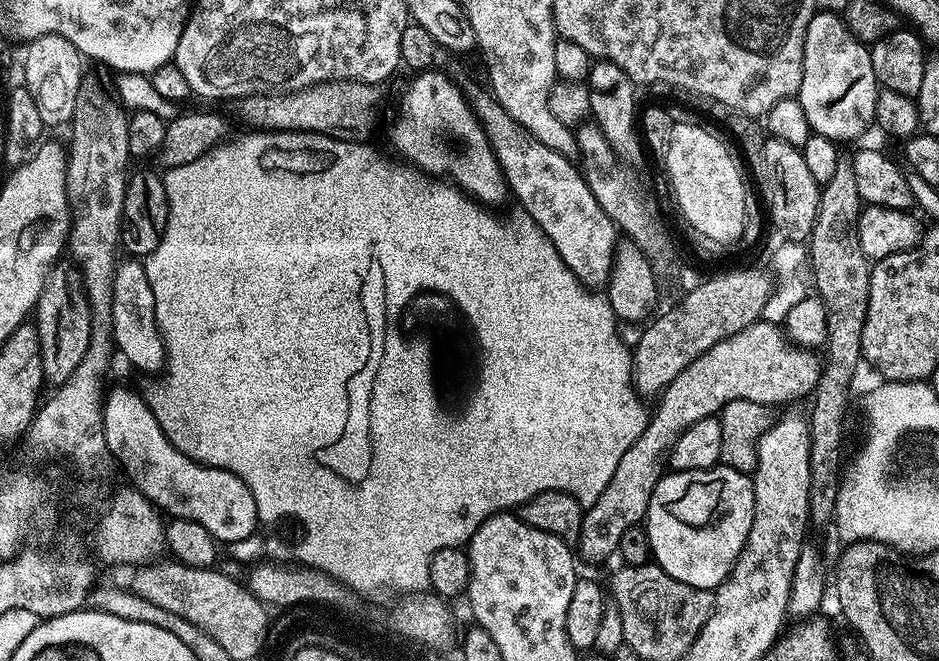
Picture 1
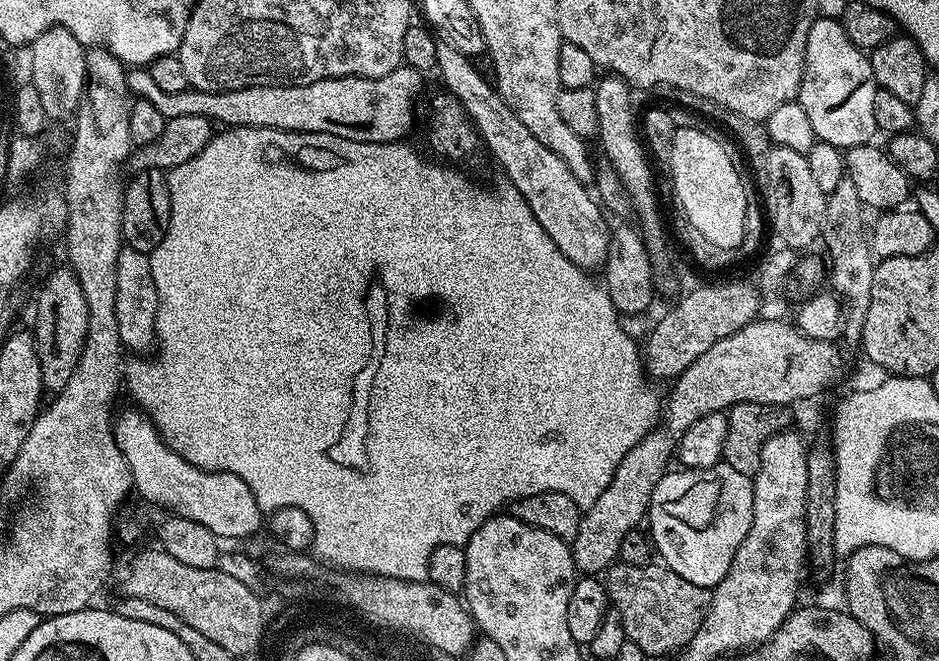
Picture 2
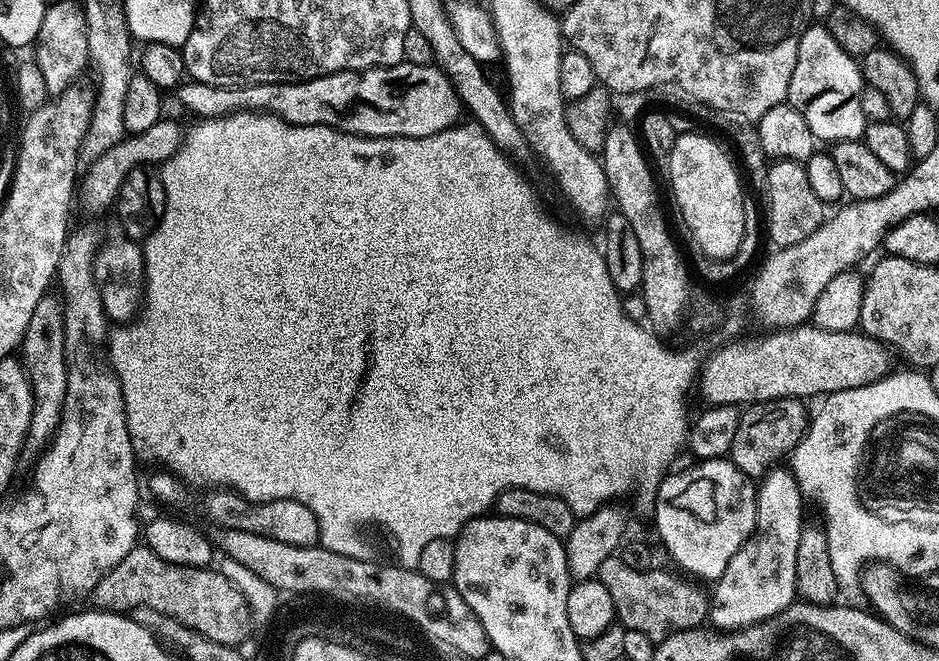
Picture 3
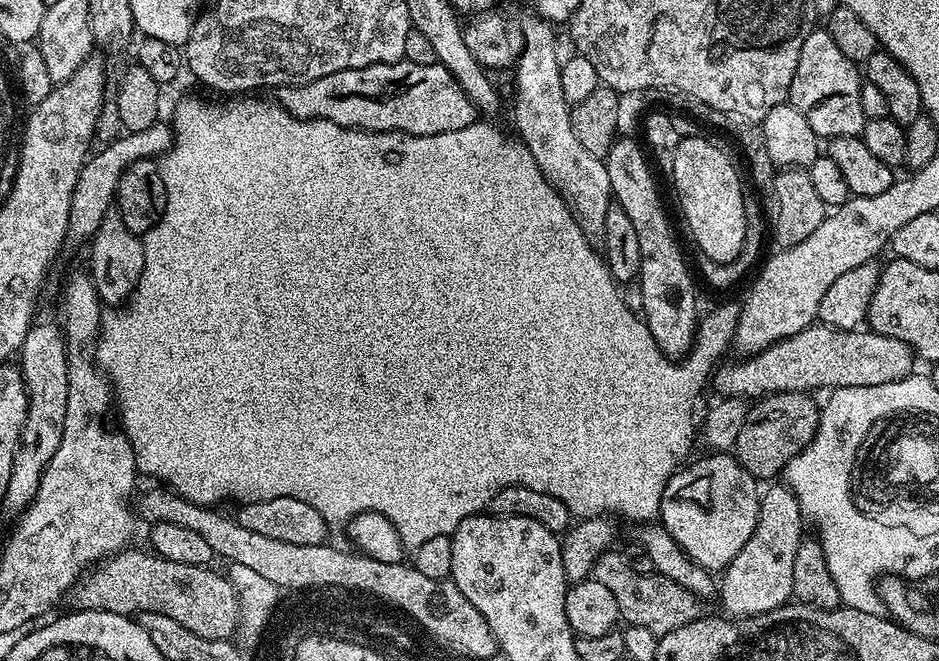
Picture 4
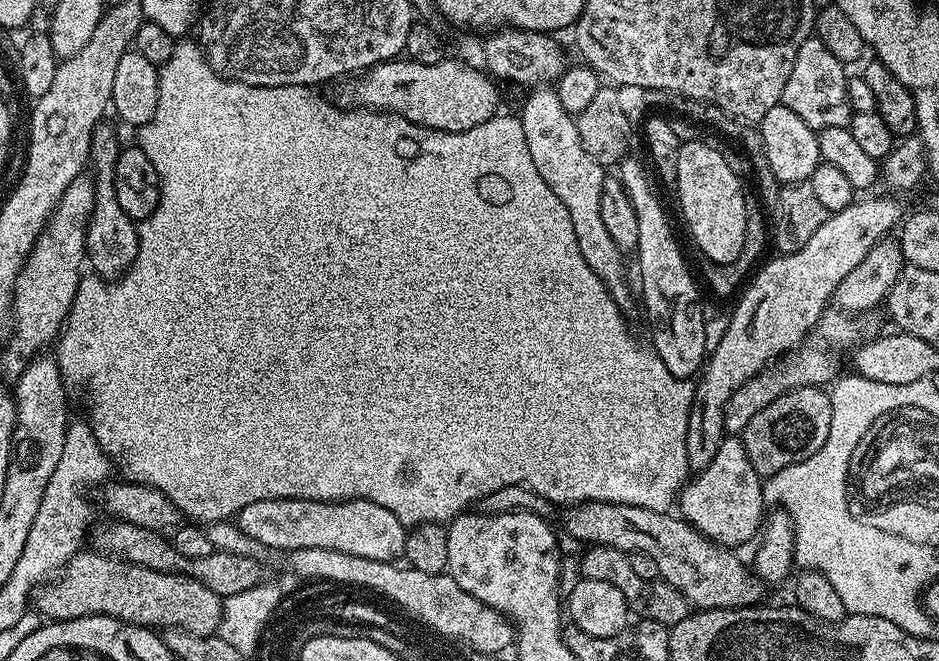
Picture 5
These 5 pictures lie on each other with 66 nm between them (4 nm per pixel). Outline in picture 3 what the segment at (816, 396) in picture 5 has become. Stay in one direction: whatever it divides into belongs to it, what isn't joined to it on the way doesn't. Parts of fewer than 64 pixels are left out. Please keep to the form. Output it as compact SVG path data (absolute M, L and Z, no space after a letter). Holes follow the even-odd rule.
M800 398L791 400L767 400L765 404L745 407L740 414L738 430L734 430L734 442L728 456L732 464L742 470L742 474L753 478L763 477L779 456L787 457L798 441L803 438L810 423L810 412L804 409L805 401Z

